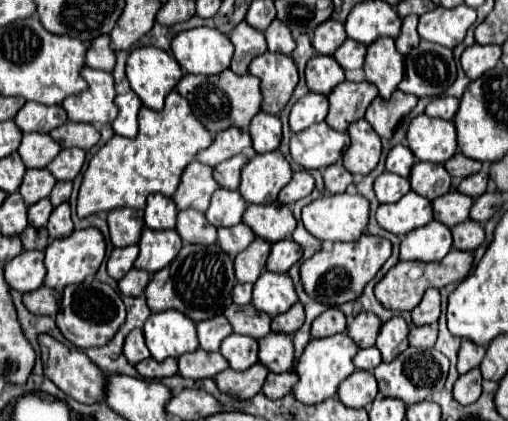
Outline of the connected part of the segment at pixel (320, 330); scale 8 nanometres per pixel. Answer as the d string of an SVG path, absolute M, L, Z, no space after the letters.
M329 307L311 325L311 337L331 337L345 331L345 315L337 307Z

